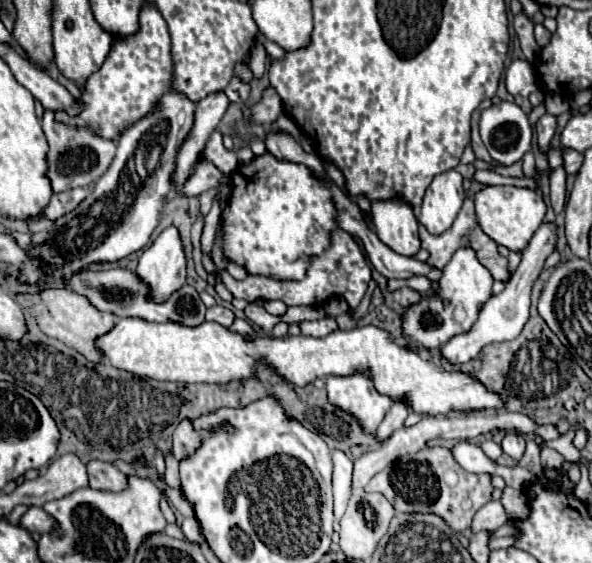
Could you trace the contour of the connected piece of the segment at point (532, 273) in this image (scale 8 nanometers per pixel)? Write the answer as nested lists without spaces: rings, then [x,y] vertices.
[[[543,224],[539,226],[537,234],[533,234],[533,238],[529,240],[529,246],[523,250],[523,260],[519,264],[519,268],[515,270],[515,274],[511,276],[511,280],[507,282],[505,290],[497,296],[491,296],[489,302],[481,308],[479,318],[475,322],[475,326],[467,332],[467,334],[459,334],[455,338],[451,338],[443,348],[441,348],[441,356],[443,360],[447,360],[449,364],[465,364],[471,358],[475,358],[479,354],[479,350],[485,344],[491,342],[503,342],[503,340],[513,340],[521,334],[527,318],[529,318],[529,296],[531,296],[531,288],[545,264],[545,258],[553,252],[557,244],[557,226],[555,224]]]

